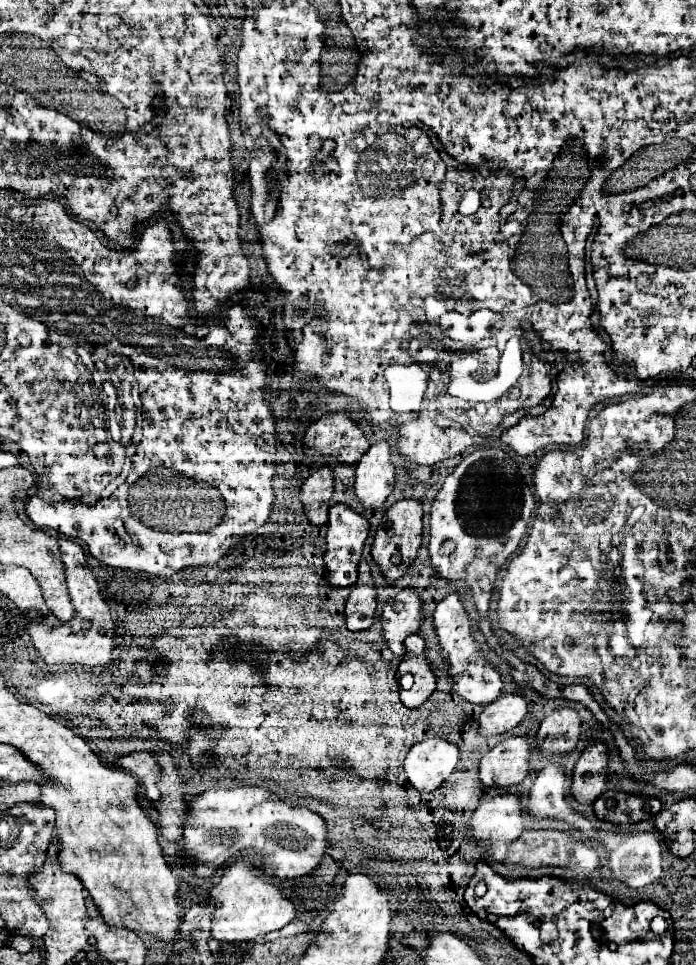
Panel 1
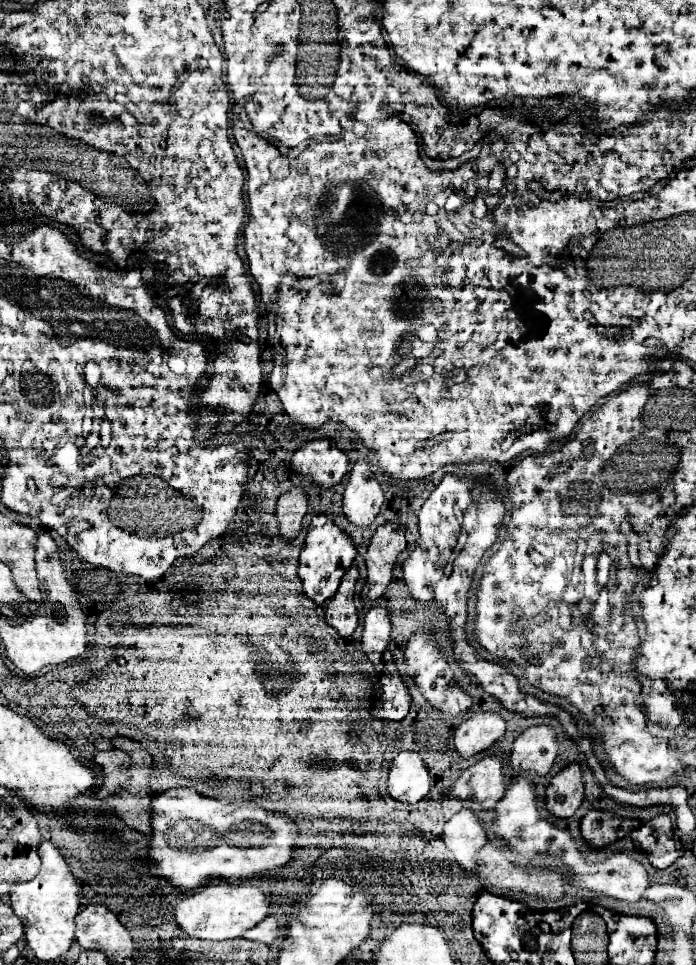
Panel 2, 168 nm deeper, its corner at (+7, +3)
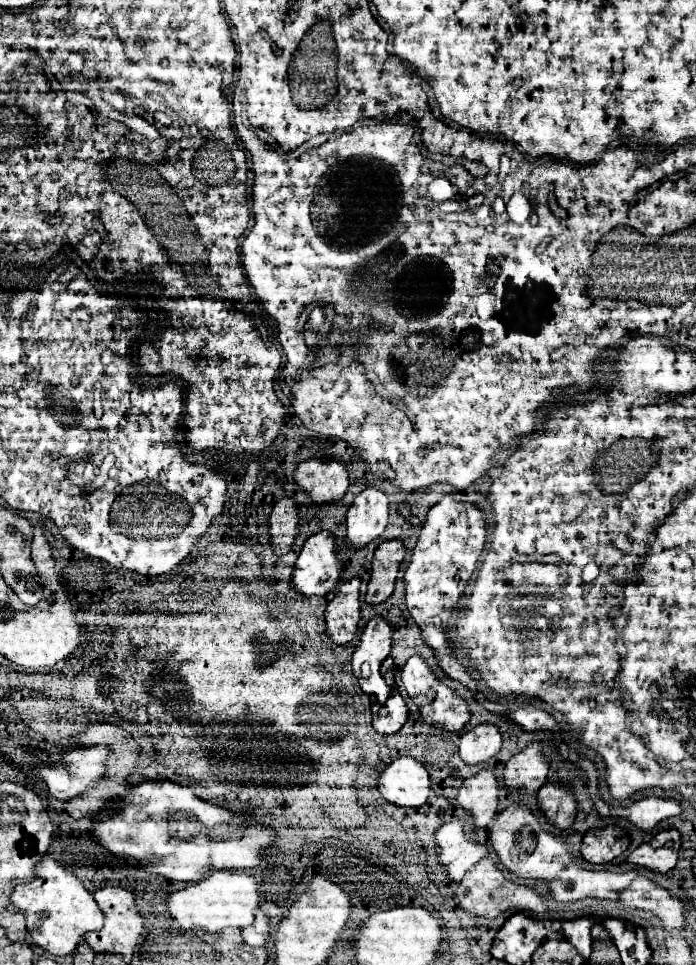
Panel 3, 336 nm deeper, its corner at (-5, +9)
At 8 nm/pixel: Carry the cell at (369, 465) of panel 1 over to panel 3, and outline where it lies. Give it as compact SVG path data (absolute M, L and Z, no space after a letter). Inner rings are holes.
M376 486L362 490L346 518L346 542L350 546L366 546L376 540L388 524L388 496Z

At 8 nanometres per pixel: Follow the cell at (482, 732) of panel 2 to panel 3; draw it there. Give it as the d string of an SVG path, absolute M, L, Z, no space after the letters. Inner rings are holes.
M478 724L460 736L460 758L466 764L490 760L502 748L502 732L494 724Z

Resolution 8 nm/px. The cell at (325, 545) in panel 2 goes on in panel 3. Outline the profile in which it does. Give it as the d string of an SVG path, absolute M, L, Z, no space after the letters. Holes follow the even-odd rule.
M322 530L304 542L292 574L294 588L306 596L326 596L342 582L346 564L338 558L336 536Z

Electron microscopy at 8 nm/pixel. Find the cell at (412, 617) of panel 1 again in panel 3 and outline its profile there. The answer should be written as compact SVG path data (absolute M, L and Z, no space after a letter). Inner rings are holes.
M374 616L360 636L360 644L352 656L352 670L360 682L360 688L376 696L374 700L384 704L392 692L380 674L380 664L392 650L392 628L384 616Z

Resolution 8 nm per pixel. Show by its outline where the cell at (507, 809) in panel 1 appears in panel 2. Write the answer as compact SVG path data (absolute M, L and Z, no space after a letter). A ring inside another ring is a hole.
M460 810L454 814L446 822L440 838L462 870L470 870L474 866L474 854L488 842L484 826L472 810Z

